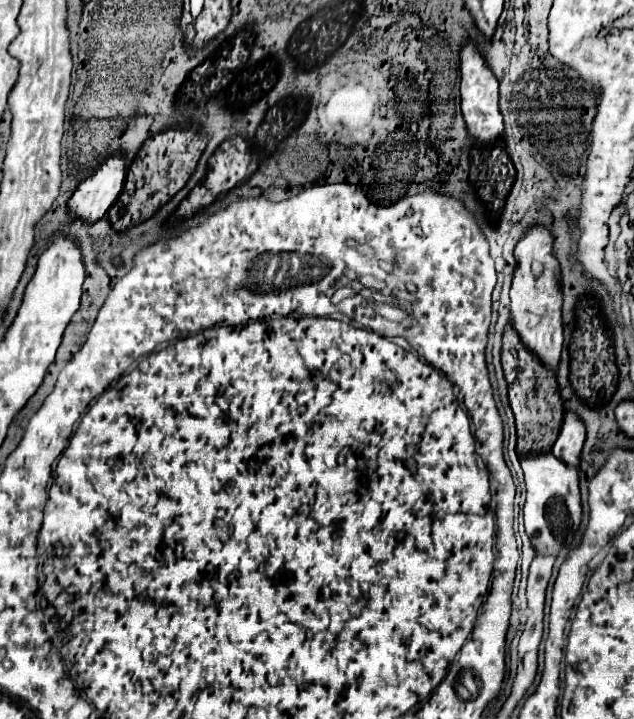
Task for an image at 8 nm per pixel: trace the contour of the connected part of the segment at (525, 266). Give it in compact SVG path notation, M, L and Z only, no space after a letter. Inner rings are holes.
M535 223L529 225L523 237L513 249L517 267L513 271L511 283L511 319L521 341L539 357L541 363L557 371L561 345L563 345L563 325L561 325L561 271L559 261L553 255L553 237L547 227Z

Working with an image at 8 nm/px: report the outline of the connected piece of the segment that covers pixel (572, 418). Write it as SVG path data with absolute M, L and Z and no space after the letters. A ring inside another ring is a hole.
M565 411L559 437L557 437L557 441L551 449L553 455L557 459L561 459L563 463L567 463L567 465L579 467L577 461L581 459L583 443L585 443L585 425L583 425L583 421L575 413Z

